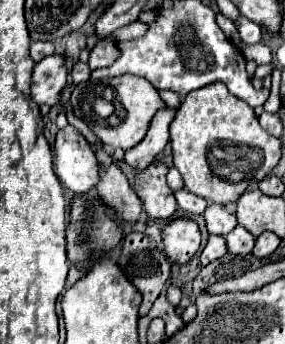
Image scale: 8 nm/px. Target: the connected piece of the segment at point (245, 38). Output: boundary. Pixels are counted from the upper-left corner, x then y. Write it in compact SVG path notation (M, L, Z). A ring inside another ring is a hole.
M239 16L235 20L235 26L237 26L237 32L239 32L239 38L243 44L257 44L261 42L261 26L247 20L245 16Z

